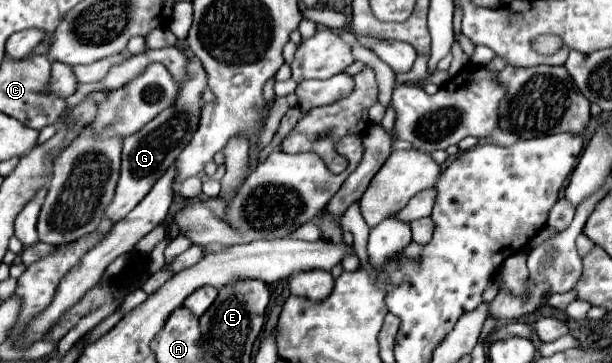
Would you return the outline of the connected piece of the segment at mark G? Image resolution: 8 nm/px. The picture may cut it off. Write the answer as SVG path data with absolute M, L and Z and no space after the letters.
M192 58L188 64L190 78L182 84L180 98L174 106L158 114L154 120L150 120L142 130L136 134L124 138L124 150L122 150L122 168L120 178L116 184L114 198L104 212L104 218L110 222L120 222L154 186L154 182L168 170L168 166L178 158L178 154L186 148L186 144L192 140L198 120L200 120L200 108L202 108L202 90L206 88L206 74L198 58Z

